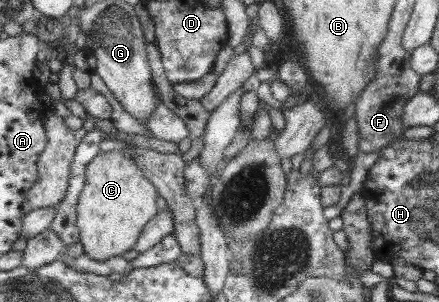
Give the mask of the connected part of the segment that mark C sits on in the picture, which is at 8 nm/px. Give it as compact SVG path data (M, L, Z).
M124 150L99 151L90 160L86 176L87 185L77 208L77 225L81 232L80 242L83 245L84 254L96 261L104 261L110 257L121 256L122 253L132 250L137 238L141 236L141 230L145 228L146 221L150 222L157 215L157 189L149 179L143 177L142 170L139 169L137 163L128 154L124 154Z

